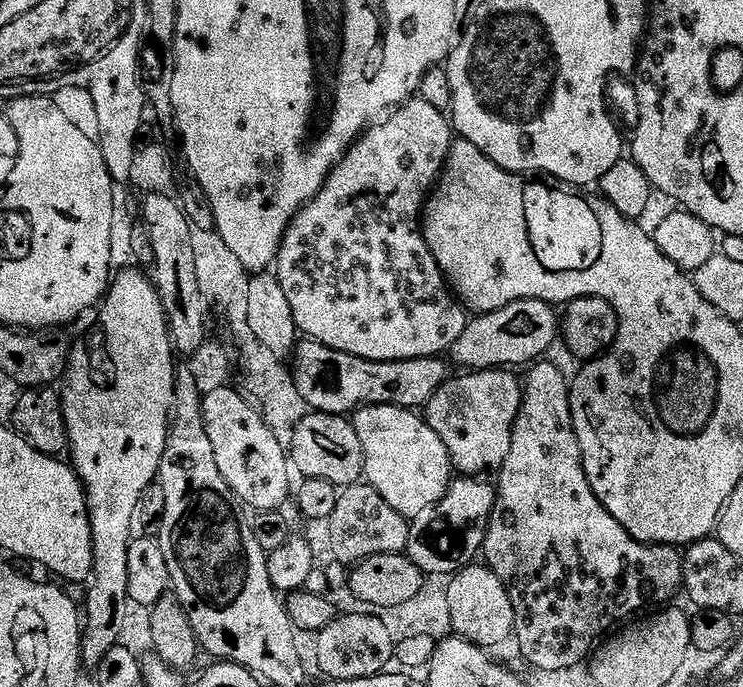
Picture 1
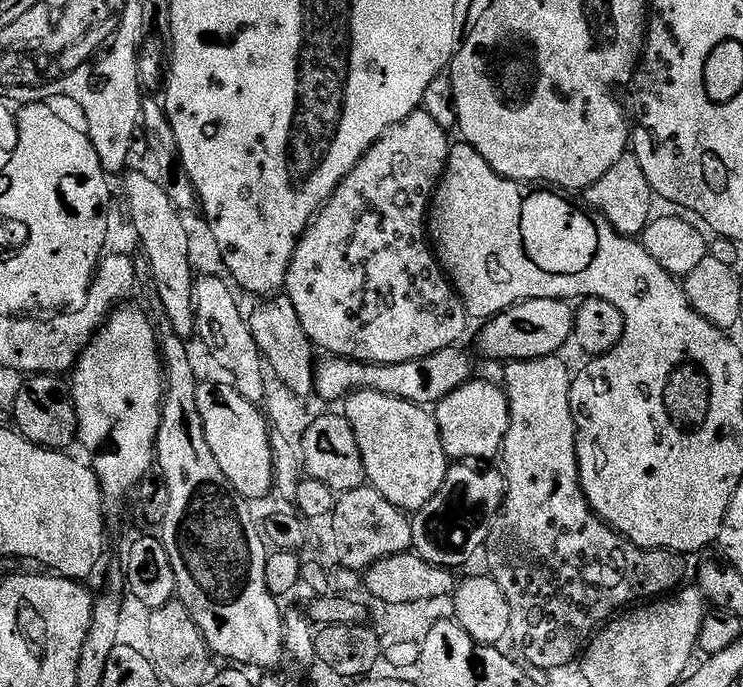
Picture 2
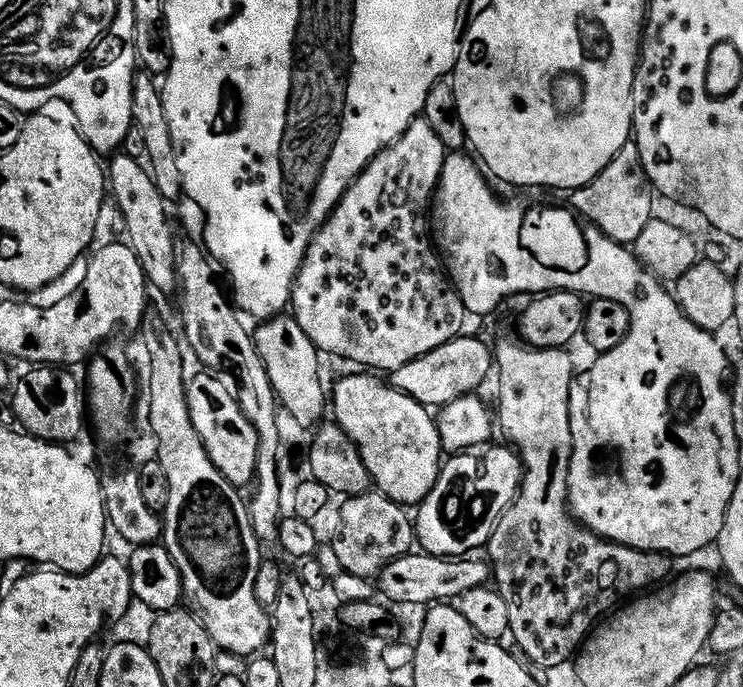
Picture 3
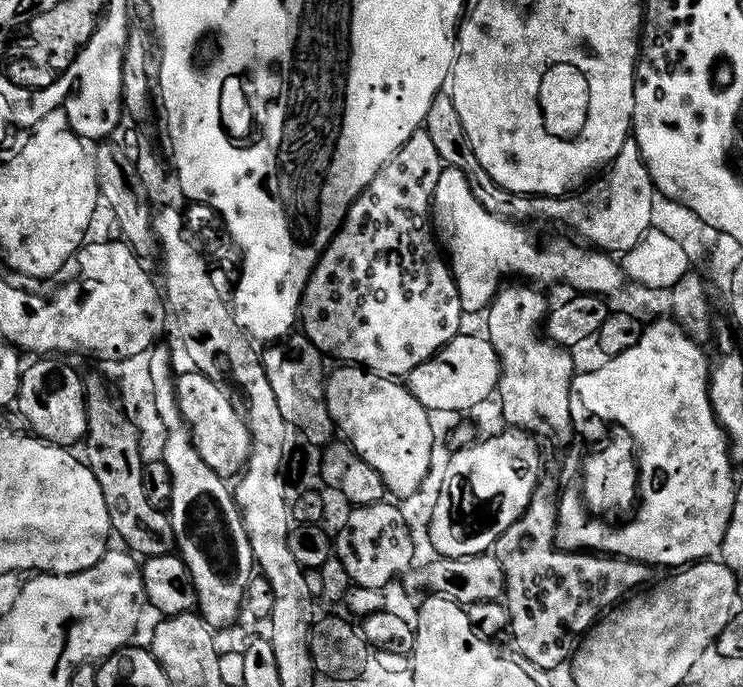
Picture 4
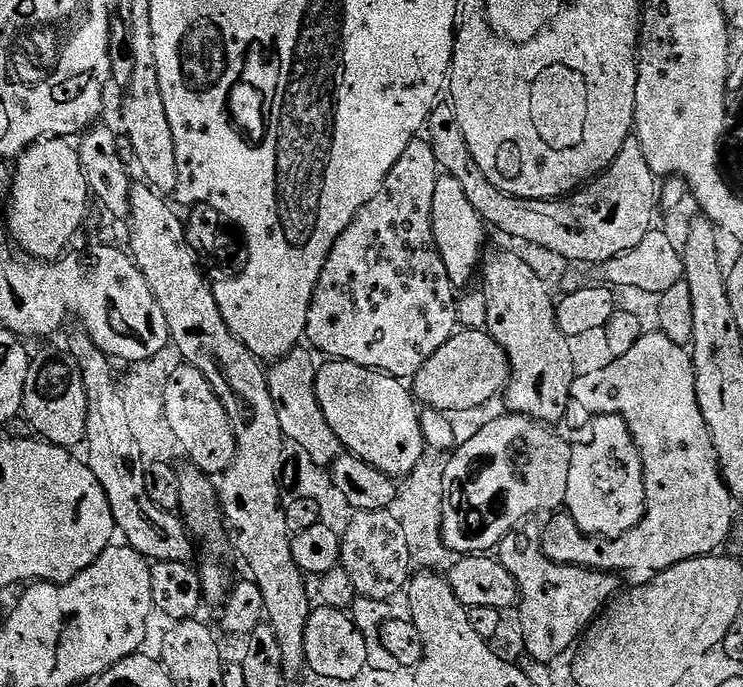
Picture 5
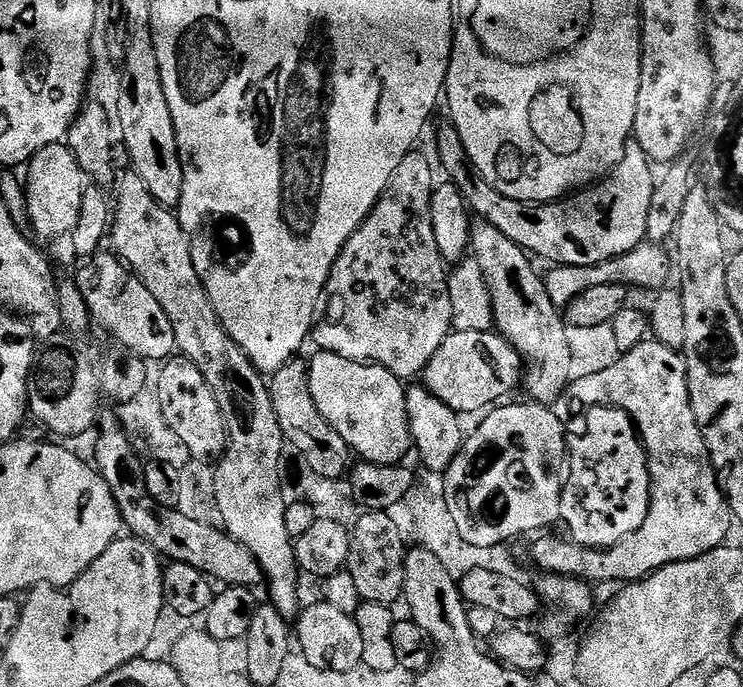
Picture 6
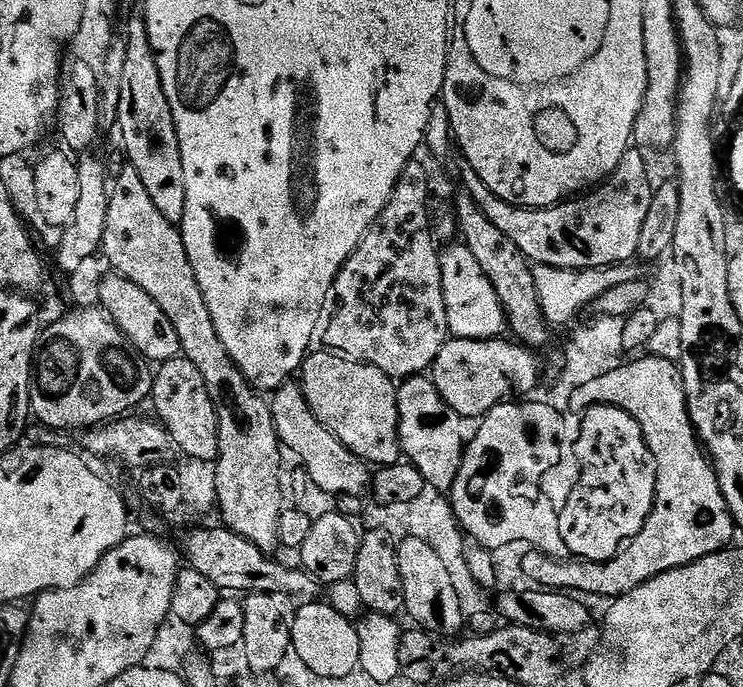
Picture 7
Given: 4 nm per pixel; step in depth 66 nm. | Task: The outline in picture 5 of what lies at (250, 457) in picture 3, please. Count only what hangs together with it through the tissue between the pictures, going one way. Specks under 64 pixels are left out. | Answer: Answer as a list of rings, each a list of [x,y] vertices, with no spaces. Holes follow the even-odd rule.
[[[177,364],[172,373],[167,373],[164,381],[166,419],[174,430],[174,438],[178,438],[181,453],[185,457],[192,456],[191,463],[205,476],[219,477],[227,472],[236,457],[236,435],[232,423],[204,375],[192,364]]]

